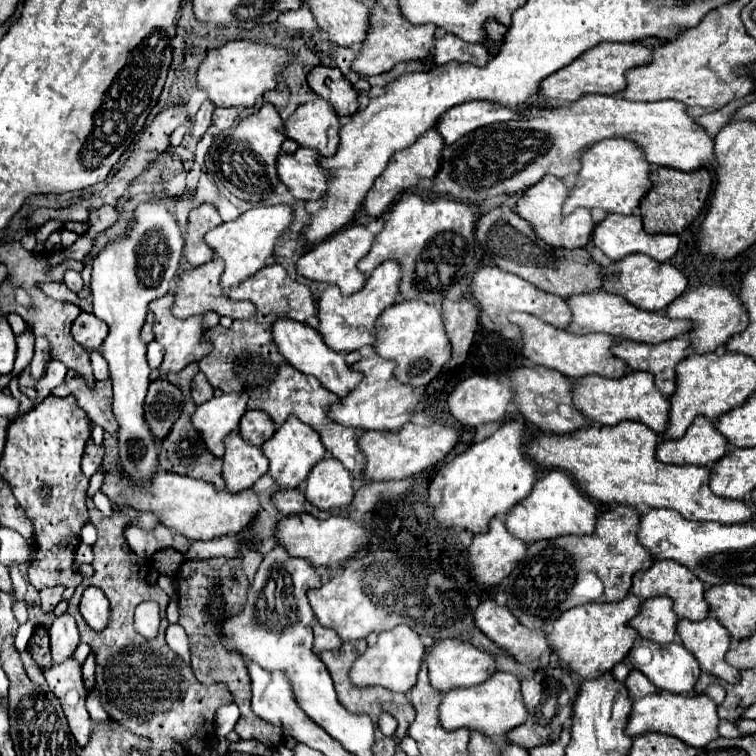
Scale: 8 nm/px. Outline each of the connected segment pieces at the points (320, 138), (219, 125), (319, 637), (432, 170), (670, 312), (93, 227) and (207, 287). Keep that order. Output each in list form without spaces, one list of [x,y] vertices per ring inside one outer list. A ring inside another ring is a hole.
[[[324,99],[300,105],[282,125],[284,135],[300,147],[312,147],[322,157],[330,157],[338,149],[340,119]]]
[[[228,107],[228,109],[214,109],[212,113],[212,125],[218,129],[218,131],[224,131],[228,127],[234,125],[236,117],[240,115],[240,109],[236,107]]]
[[[314,623],[314,653],[322,653],[328,649],[340,649],[342,639],[336,635],[336,631],[322,627],[320,623]]]
[[[436,129],[426,131],[424,135],[420,135],[420,139],[416,139],[414,145],[398,151],[392,155],[388,167],[384,169],[384,173],[374,181],[372,189],[368,191],[366,199],[364,199],[364,211],[370,217],[380,217],[386,213],[386,209],[396,201],[396,197],[408,189],[412,189],[418,181],[422,179],[430,179],[438,173],[440,169],[440,157],[442,157],[442,149],[444,149],[444,141],[440,137],[440,133]]]
[[[702,285],[690,293],[680,295],[666,307],[666,315],[672,319],[688,319],[692,321],[692,329],[688,331],[690,345],[696,353],[716,351],[720,345],[726,345],[732,335],[738,335],[748,325],[748,315],[742,307],[742,301],[726,287],[710,287]]]
[[[102,205],[98,209],[92,209],[90,211],[90,217],[88,217],[88,231],[84,235],[88,235],[90,239],[96,237],[100,231],[104,231],[106,227],[114,225],[118,221],[118,211],[112,207],[112,205]]]
[[[214,259],[210,263],[204,263],[200,267],[194,267],[190,271],[180,273],[176,291],[174,291],[174,307],[172,315],[180,319],[188,319],[194,315],[204,315],[208,311],[216,311],[220,317],[230,317],[230,319],[250,319],[254,315],[254,305],[250,301],[230,301],[222,287],[220,287],[220,275],[224,271],[224,261]]]

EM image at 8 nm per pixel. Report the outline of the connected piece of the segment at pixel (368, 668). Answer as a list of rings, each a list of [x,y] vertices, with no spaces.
[[[398,625],[390,631],[384,631],[378,635],[378,643],[374,647],[368,647],[364,655],[360,655],[352,669],[350,679],[354,687],[372,687],[380,685],[394,693],[408,693],[416,685],[416,675],[420,671],[424,657],[424,645],[416,631],[412,631],[408,625]]]

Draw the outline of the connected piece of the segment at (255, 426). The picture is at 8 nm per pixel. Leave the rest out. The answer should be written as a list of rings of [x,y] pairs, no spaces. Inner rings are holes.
[[[246,411],[240,421],[240,435],[256,447],[262,447],[274,431],[274,421],[264,411]]]

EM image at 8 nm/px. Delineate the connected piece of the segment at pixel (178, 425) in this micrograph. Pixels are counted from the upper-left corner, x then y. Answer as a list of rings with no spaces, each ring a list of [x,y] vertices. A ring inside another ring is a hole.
[[[190,363],[184,371],[180,373],[172,373],[168,375],[168,381],[172,381],[174,385],[180,387],[182,395],[184,395],[184,409],[182,409],[182,415],[180,419],[174,423],[170,435],[162,441],[162,447],[160,447],[160,467],[164,471],[170,471],[170,473],[178,473],[178,475],[186,475],[186,477],[196,477],[196,479],[202,479],[206,483],[212,483],[218,491],[224,491],[226,485],[224,481],[220,479],[220,469],[222,469],[222,459],[214,459],[208,449],[204,447],[198,431],[192,427],[190,423],[190,415],[194,413],[196,405],[192,403],[192,397],[190,397],[190,379],[194,379],[194,375],[198,373],[198,365],[196,363]]]

